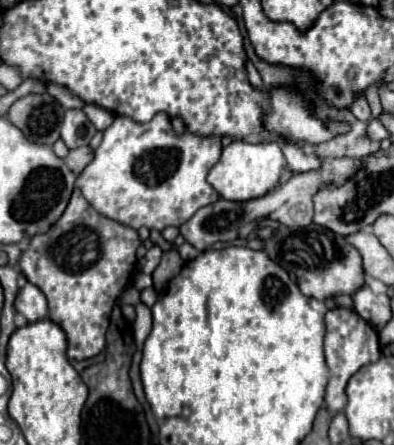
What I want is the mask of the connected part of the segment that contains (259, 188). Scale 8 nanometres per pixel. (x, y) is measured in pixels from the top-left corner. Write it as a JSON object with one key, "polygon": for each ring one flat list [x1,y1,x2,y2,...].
{"polygon":[[233,141,223,149,221,159,209,171,207,181,215,187,215,191,229,201,249,201,269,193,277,183,285,169,285,157,281,147,273,141,269,143,247,143,247,141]]}

